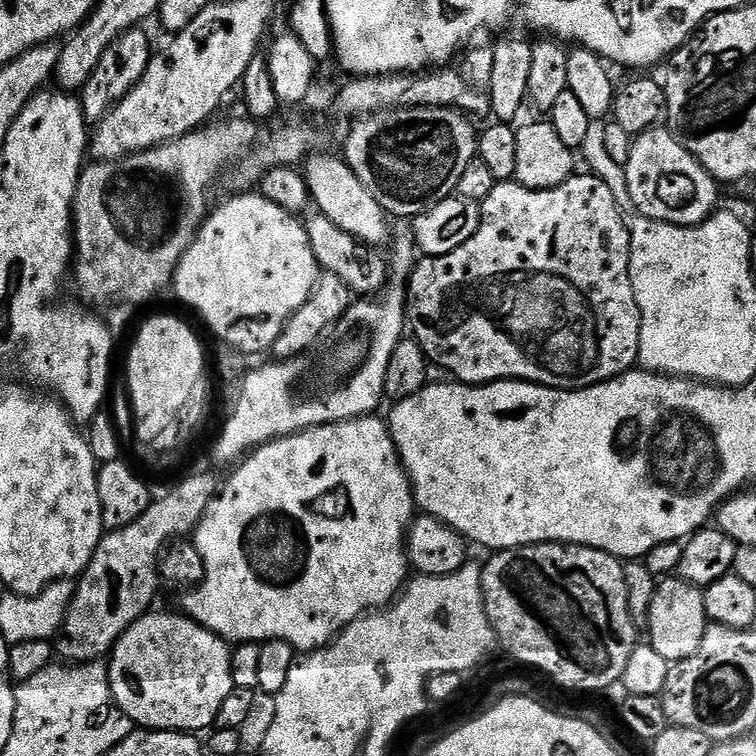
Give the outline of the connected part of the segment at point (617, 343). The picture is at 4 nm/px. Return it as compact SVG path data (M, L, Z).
M574 174L562 186L550 190L530 190L515 182L498 182L480 204L478 230L458 250L441 256L417 259L406 285L406 324L422 346L429 361L449 372L449 377L466 384L493 384L496 380L527 380L546 388L589 388L602 380L622 376L637 363L640 355L640 311L630 282L630 234L625 213L614 202L606 182L591 174Z

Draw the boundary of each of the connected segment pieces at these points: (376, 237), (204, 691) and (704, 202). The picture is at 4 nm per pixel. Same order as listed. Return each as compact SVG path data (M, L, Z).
M320 155L309 156L302 168L315 207L320 207L317 208L319 215L330 218L334 226L342 226L342 230L346 230L346 234L350 234L355 240L360 240L363 244L380 246L388 236L390 220L378 198L374 198L374 194L370 194L370 190L366 190L362 182L358 182L354 170L350 170L350 166L344 163L339 155Z
M149 611L138 622L134 622L120 635L116 641L116 647L110 653L110 659L107 661L108 677L112 693L116 699L116 704L132 719L133 725L139 726L144 730L155 730L158 732L190 732L193 734L203 733L203 728L211 729L218 718L218 710L222 710L222 702L226 702L232 689L232 679L230 678L230 658L232 657L232 648L229 641L223 640L221 636L216 636L210 630L206 630L201 624L187 615L179 614L175 616L172 612Z
M667 127L651 128L635 137L630 158L625 162L626 186L634 202L636 212L647 220L661 220L678 226L694 226L707 220L717 211L716 188L718 182L678 142Z

